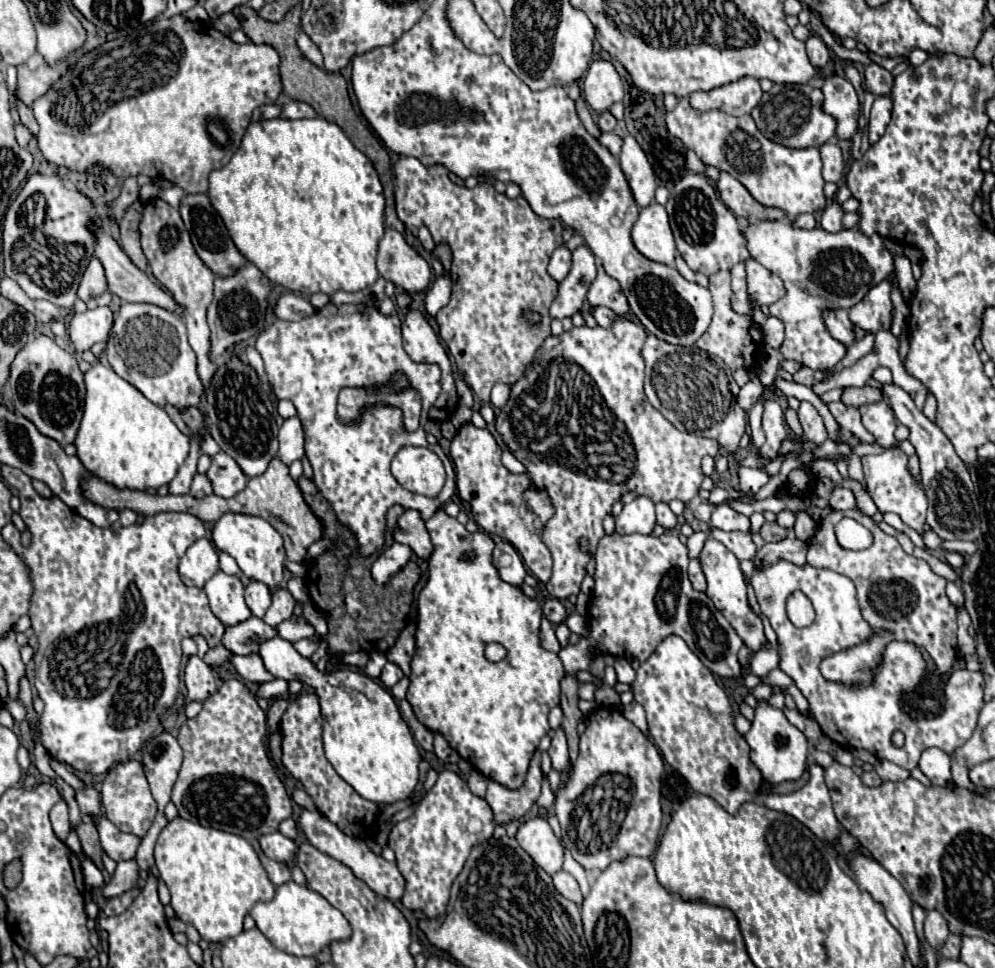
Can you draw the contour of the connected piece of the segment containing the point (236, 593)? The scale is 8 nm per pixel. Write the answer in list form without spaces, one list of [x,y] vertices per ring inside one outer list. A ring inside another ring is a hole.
[[[217,571],[203,589],[209,597],[211,611],[223,625],[237,625],[251,617],[251,611],[243,601],[243,583],[237,577]]]

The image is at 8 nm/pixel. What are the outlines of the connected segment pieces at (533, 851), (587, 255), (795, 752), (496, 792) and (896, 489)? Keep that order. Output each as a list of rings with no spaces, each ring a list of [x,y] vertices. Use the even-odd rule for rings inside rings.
[[[533,817],[523,821],[515,839],[549,875],[563,869],[563,845],[545,819]]]
[[[577,247],[573,251],[573,267],[569,275],[559,283],[559,293],[551,303],[551,315],[567,317],[579,313],[595,273],[595,255],[587,247]]]
[[[765,701],[755,709],[755,721],[751,731],[745,735],[749,747],[751,747],[751,761],[761,771],[763,779],[769,785],[777,785],[783,781],[797,781],[807,771],[807,753],[809,753],[809,741],[807,737],[793,727],[781,709],[773,709]]]
[[[537,751],[535,757],[531,759],[527,779],[519,789],[507,789],[495,781],[489,781],[485,799],[491,805],[497,823],[507,825],[509,821],[515,821],[515,819],[521,821],[529,813],[531,805],[537,801],[541,793],[543,775],[541,775],[539,763],[541,763],[541,753]]]
[[[895,447],[895,449],[887,449],[879,455],[867,455],[861,457],[863,463],[863,475],[867,481],[867,491],[871,495],[871,499],[875,501],[875,505],[879,507],[881,513],[893,511],[897,513],[909,527],[913,527],[917,533],[923,533],[923,525],[925,525],[925,513],[927,513],[927,499],[925,493],[919,485],[915,485],[915,479],[911,477],[911,473],[907,471],[907,455]]]

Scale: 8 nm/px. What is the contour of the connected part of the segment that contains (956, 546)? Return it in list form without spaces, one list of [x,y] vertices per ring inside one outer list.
[[[943,541],[943,549],[949,551],[949,545],[953,545],[953,551],[961,553],[961,555],[973,555],[975,553],[975,543],[967,543],[967,541]]]

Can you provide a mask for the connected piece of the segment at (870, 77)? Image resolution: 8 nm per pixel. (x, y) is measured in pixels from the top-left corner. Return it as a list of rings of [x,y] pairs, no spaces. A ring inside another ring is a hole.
[[[869,63],[865,67],[865,87],[873,95],[889,95],[893,89],[893,75],[877,63]]]

